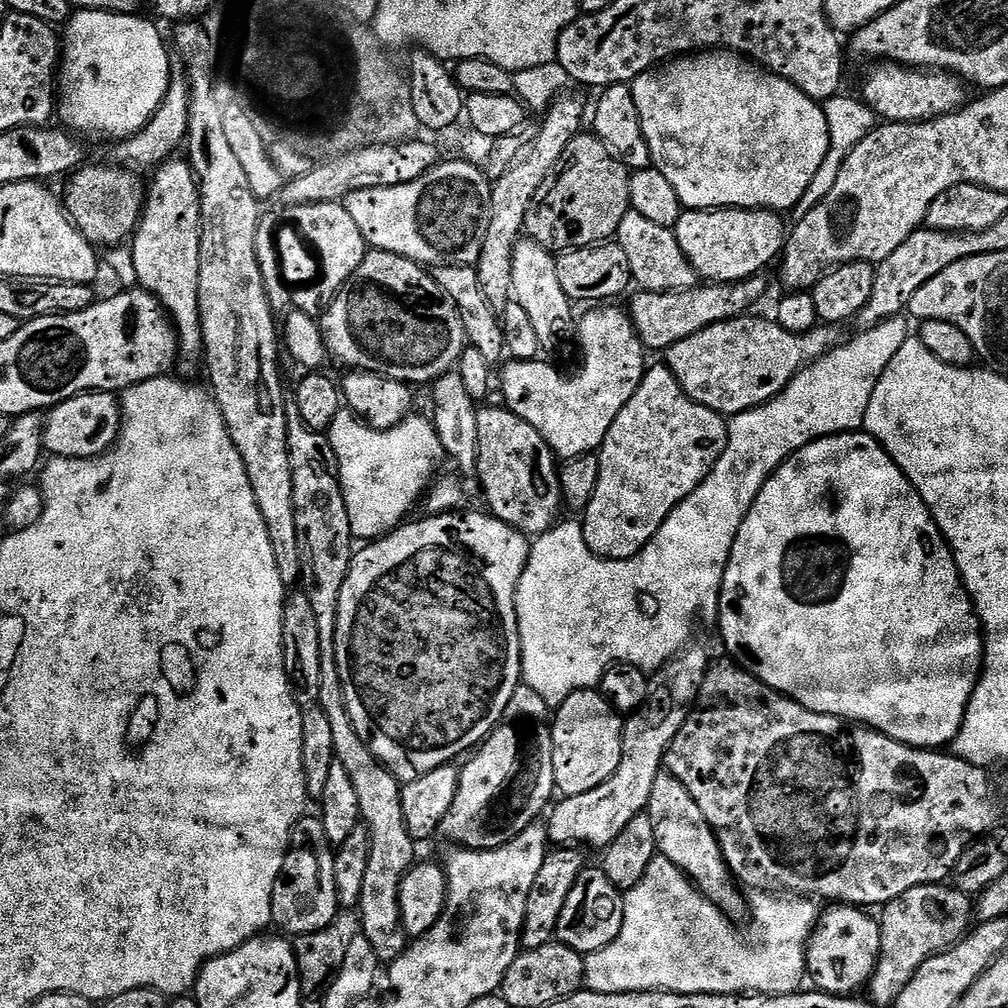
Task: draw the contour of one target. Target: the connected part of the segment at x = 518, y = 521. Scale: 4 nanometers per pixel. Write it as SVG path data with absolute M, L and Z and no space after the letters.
M497 406L497 408L481 407L478 411L478 462L476 463L475 479L480 479L484 487L484 500L487 511L506 522L512 528L523 532L529 538L535 538L544 532L549 532L558 523L556 515L562 512L560 499L560 474L558 471L558 457L552 447L518 414L514 414L509 408Z

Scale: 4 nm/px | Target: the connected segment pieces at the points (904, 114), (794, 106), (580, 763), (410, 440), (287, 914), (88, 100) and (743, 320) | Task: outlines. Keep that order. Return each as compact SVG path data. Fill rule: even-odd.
M876 62L873 68L864 76L864 93L862 99L881 121L889 124L920 124L924 120L937 120L939 116L945 116L951 112L957 112L969 103L969 89L965 81L952 75L951 72L939 70L921 70L915 66L905 66L891 62Z
M705 50L695 54L685 54L673 58L655 68L649 68L630 84L634 106L638 110L638 118L642 126L642 134L650 146L653 165L659 172L664 172L678 193L681 205L688 210L711 210L714 208L766 208L770 212L791 213L792 208L806 194L814 174L818 174L818 166L828 153L830 134L826 126L826 114L817 101L811 100L798 86L794 86L786 78L776 76L767 68L731 50Z
M585 690L575 692L566 698L555 709L556 721L550 724L552 733L552 753L554 754L554 782L556 792L561 797L586 794L586 790L594 790L594 786L602 786L618 770L618 762L622 762L622 742L624 741L624 720L621 713L615 712L600 697L599 691Z
M342 410L326 435L340 460L340 485L350 514L352 535L360 542L375 541L405 523L404 515L419 500L421 503L437 475L436 467L446 460L436 427L427 415L407 416L398 426L383 432L368 427L351 411Z
M316 814L301 816L300 821L292 827L292 843L282 862L282 870L274 882L274 890L272 891L272 924L275 927L280 927L281 933L289 932L289 934L284 934L295 938L302 934L310 934L323 928L333 927L337 923L336 912L341 911L341 906L335 890L334 862L334 848L326 838L323 820Z
M77 11L67 21L65 32L62 32L62 59L58 65L58 120L60 116L59 123L65 129L85 137L109 136L109 141L119 142L148 125L166 98L174 65L168 61L169 45L164 45L159 30L142 17L140 14L123 16L113 12Z
M745 314L735 320L712 324L706 330L698 330L698 334L690 334L690 338L682 338L682 342L674 342L674 346L666 350L668 369L682 386L685 396L714 410L719 416L737 416L775 398L804 367L822 358L842 340L841 329L836 326L817 326L804 334L790 334L790 330L776 323L775 319L763 320L756 315Z

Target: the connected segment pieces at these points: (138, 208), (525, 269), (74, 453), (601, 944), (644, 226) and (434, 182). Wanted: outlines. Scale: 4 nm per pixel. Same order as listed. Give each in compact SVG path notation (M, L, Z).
M100 164L97 166L97 168L88 168L88 167L89 166L81 167L79 169L79 171L77 171L75 173L75 175L73 175L71 177L71 179L69 179L67 181L67 183L69 182L69 184L68 184L68 189L66 189L64 192L64 196L63 196L63 192L62 192L62 203L64 205L64 210L65 210L65 212L68 213L68 217L70 217L72 219L73 224L76 225L76 228L78 229L78 231L80 231L80 233L82 233L82 235L84 235L85 238L87 238L87 240L92 243L92 245L94 245L94 246L101 246L100 244L104 244L103 246L123 245L125 243L125 241L127 241L129 239L129 237L131 237L133 235L133 233L135 233L136 225L139 224L141 215L144 211L144 201L146 199L145 181L143 181L143 182L140 181L143 179L141 179L141 177L139 175L137 175L137 173L135 173L123 166L111 166L112 168L107 168L106 165Z
M522 238L514 246L514 282L511 299L518 306L522 306L526 314L530 314L530 323L534 325L534 330L538 333L541 349L548 350L554 347L571 328L573 331L574 302L566 294L566 290L562 290L558 282L556 256L536 240Z
M83 392L47 409L44 451L67 460L93 460L95 456L103 456L116 443L120 429L120 401L115 395L111 392Z
M588 866L574 882L570 898L566 898L566 906L562 906L555 939L581 954L601 952L606 946L610 946L610 942L614 942L614 938L618 938L623 921L622 893L612 885L610 878L606 878L606 874L599 867Z
M629 211L618 226L614 237L615 243L626 250L626 262L630 262L632 279L646 292L682 292L686 288L695 288L698 277L694 266L682 254L678 246L675 231L666 226L658 226L642 218L642 214Z
M448 160L431 168L426 174L422 174L422 178L418 178L409 184L402 186L390 186L389 188L367 188L366 190L358 190L352 192L346 198L346 207L350 218L354 218L354 223L358 225L358 230L362 230L362 238L365 245L371 246L373 249L381 252L393 252L399 256L410 258L415 264L421 266L475 266L478 258L482 254L482 246L486 243L486 230L490 230L490 214L492 213L492 185L491 179L484 177L484 172L476 164L471 164L468 160Z

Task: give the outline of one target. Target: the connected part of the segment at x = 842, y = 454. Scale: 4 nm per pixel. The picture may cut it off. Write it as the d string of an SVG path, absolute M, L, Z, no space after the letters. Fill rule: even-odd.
M863 430L858 432L840 432L836 436L824 436L820 440L810 442L802 450L794 453L786 463L782 464L780 469L768 479L766 486L762 486L762 490L758 494L758 498L754 498L754 506L750 506L750 510L738 530L738 538L734 538L734 546L730 550L730 558L728 559L722 590L720 591L719 624L720 636L724 639L724 644L728 647L729 654L732 655L729 657L739 664L741 668L745 668L754 678L761 680L766 686L770 686L776 692L781 692L784 696L791 696L799 704L814 710L818 714L838 716L845 722L862 724L864 727L872 728L876 732L894 738L898 742L909 744L911 748L940 750L955 741L956 735L960 733L962 722L966 718L966 710L968 709L970 698L976 689L976 683L980 680L980 670L984 666L984 634L980 627L980 619L976 616L976 607L973 606L972 600L968 597L968 591L964 589L964 583L960 577L958 566L954 562L954 554L950 550L950 546L944 540L944 535L938 530L938 526L934 522L926 502L922 502L922 498L914 490L914 486L906 478L904 471L893 462L890 454L886 454L884 447Z

